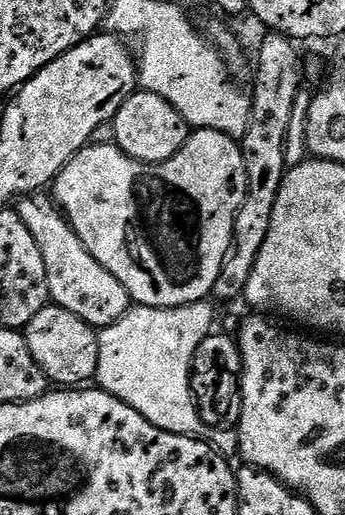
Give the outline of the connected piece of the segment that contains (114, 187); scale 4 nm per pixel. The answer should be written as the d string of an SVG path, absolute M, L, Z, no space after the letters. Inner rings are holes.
M197 128L188 135L185 146L180 152L173 154L171 160L160 164L146 164L140 160L131 160L116 143L90 143L59 171L59 177L53 181L54 188L53 199L59 209L63 211L65 219L73 226L77 238L81 238L85 250L89 250L89 254L93 254L93 258L97 258L97 262L101 262L101 266L105 266L105 270L109 270L109 274L113 274L113 278L117 278L117 282L121 282L121 286L125 286L125 290L136 305L144 304L150 308L176 308L206 301L214 293L217 274L221 274L221 266L225 262L225 254L229 250L233 238L235 219L247 193L247 175L240 141L221 134L217 130Z

